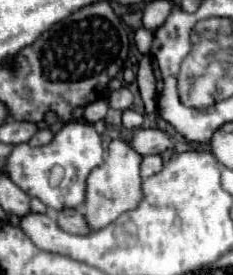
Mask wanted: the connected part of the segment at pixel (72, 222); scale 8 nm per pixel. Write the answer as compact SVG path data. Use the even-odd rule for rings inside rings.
M65 209L65 211L61 211L57 223L59 223L59 227L63 231L73 233L73 235L87 235L87 233L91 233L91 227L87 225L85 215L79 209Z

